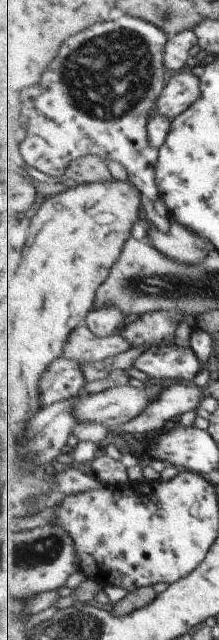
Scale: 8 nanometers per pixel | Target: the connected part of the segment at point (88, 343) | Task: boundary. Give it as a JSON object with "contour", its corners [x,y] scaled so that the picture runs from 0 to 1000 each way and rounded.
{"contour":[[[379,505],[324,520],[292,556],[361,564],[370,570],[420,570],[489,558],[543,556],[580,550],[603,538],[562,523],[452,527],[397,506]]]}

